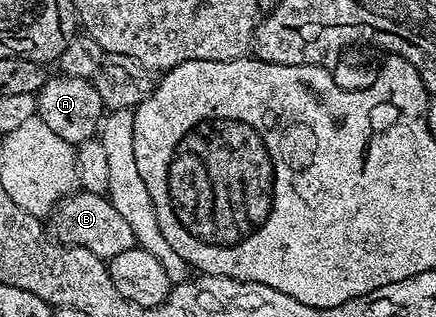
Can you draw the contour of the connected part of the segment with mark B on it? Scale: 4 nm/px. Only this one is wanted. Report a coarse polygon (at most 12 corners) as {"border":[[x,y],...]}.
{"border":[[83,189],[50,216],[50,235],[105,261],[137,246],[128,219]]}

